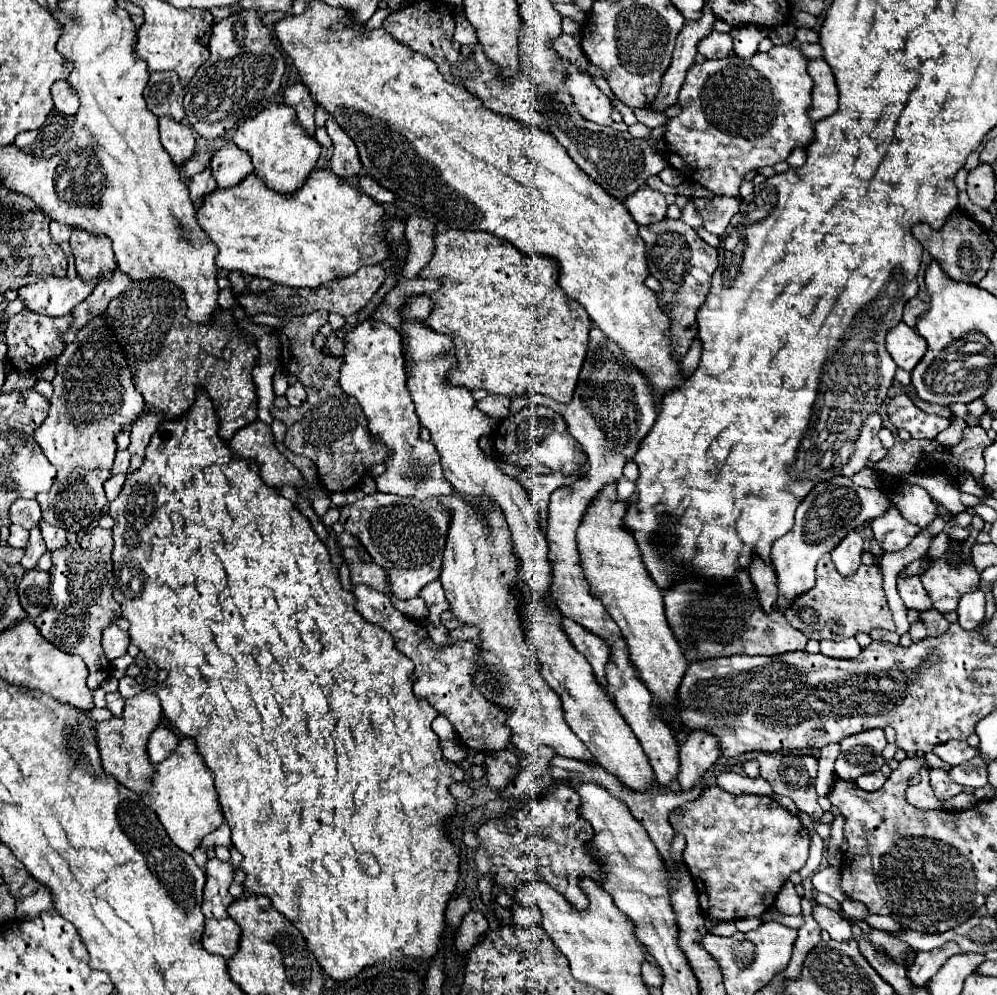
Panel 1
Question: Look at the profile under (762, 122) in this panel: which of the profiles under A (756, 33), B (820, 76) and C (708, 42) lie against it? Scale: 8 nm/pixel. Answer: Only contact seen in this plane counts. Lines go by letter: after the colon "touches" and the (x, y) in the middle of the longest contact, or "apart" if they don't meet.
A: touches (741, 57)
B: touches (810, 92)
C: touches (719, 58)

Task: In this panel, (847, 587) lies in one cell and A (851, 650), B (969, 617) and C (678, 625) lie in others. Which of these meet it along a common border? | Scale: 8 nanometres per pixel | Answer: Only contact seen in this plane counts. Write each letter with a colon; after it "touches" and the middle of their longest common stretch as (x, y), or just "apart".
A: touches (836, 640)
B: apart
C: touches (793, 626)

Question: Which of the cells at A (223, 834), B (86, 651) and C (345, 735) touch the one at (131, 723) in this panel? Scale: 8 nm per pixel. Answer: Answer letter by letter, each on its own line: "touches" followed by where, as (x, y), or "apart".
A: apart
B: apart
C: touches (159, 701)

